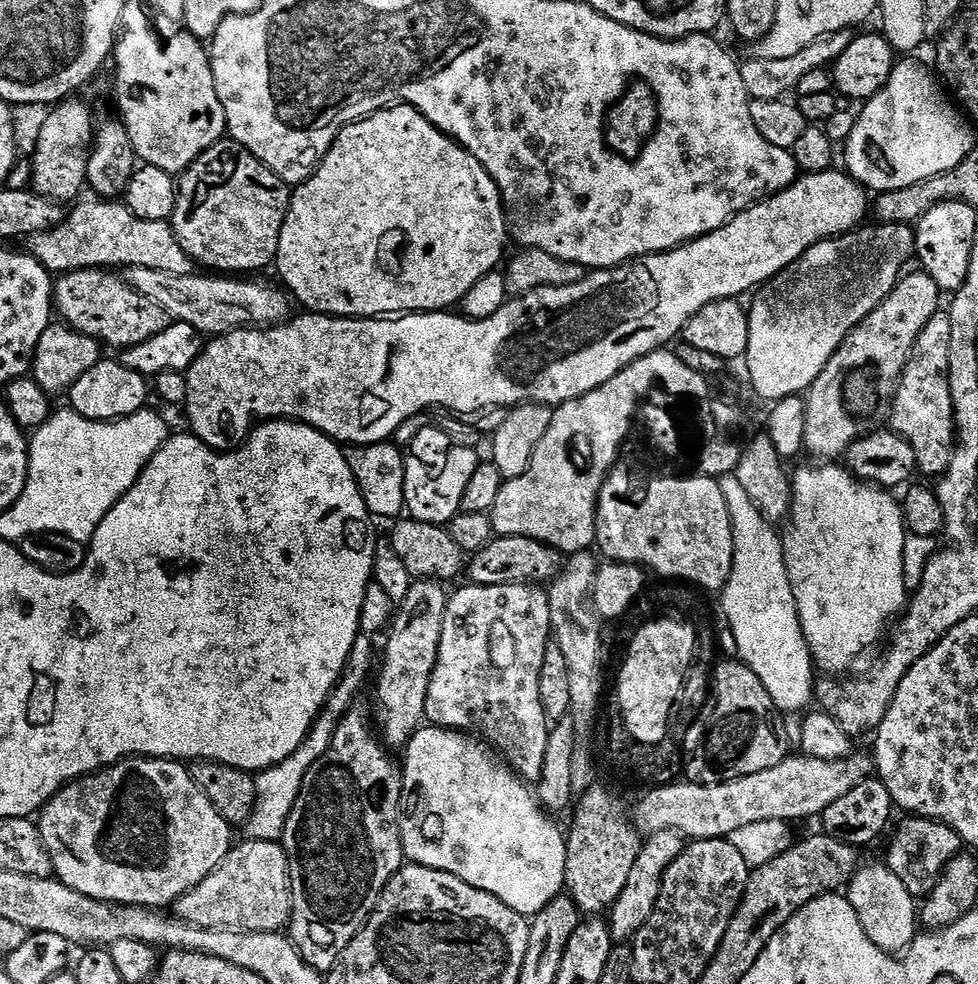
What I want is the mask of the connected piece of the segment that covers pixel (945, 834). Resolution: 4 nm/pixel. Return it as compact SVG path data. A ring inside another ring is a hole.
M909 815L900 825L898 824L895 825L896 833L894 828L891 833L892 841L888 844L888 857L886 857L888 868L894 870L894 874L898 874L902 882L906 882L912 896L917 898L929 896L945 866L955 856L961 855L962 842L958 834L950 830L950 826L925 816Z

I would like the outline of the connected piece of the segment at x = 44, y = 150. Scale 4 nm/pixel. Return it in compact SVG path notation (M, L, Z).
M80 98L61 100L49 111L52 113L45 118L36 136L36 149L30 154L31 191L53 202L75 201L81 195L79 192L85 191L88 182L88 163L98 124L92 121L91 106L76 99Z

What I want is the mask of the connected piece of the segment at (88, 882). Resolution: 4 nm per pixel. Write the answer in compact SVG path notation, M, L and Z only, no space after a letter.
M133 756L127 760L120 760L117 764L111 764L109 768L101 768L100 771L93 772L91 776L82 776L80 779L64 785L40 809L38 827L42 842L52 859L55 879L78 894L88 896L92 900L102 900L111 906L132 905L135 908L167 909L165 907L168 903L169 907L194 886L198 886L198 882L202 882L202 878L211 874L224 861L228 851L234 847L233 825L228 824L226 818L222 818L222 814L218 814L218 810L214 810L214 802L210 802L210 798L206 798L206 794L202 794L202 790L194 782L191 771L181 761L163 760L157 756Z

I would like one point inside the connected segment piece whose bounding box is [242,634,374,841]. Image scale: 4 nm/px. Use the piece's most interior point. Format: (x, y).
(277, 788)

